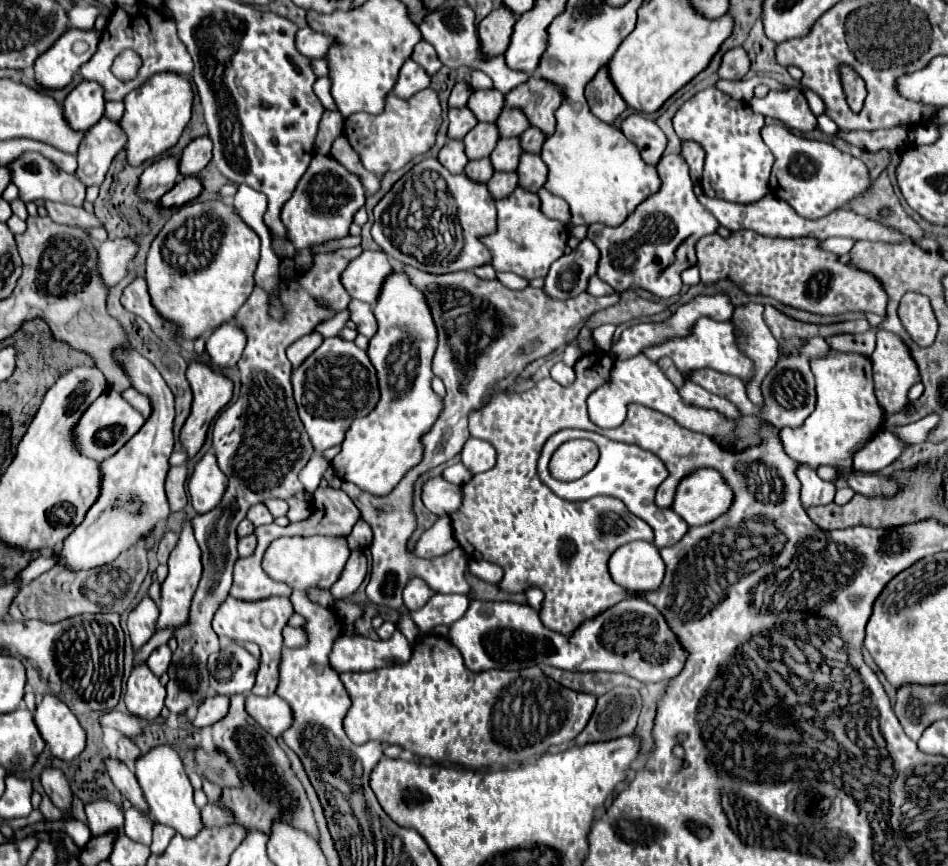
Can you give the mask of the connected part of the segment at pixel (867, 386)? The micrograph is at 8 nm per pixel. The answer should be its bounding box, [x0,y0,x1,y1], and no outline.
[780,348,900,497]

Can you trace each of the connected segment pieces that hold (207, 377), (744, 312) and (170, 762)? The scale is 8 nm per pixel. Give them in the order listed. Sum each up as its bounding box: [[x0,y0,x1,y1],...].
[[180,360,234,458],[732,304,778,404],[134,746,204,838]]

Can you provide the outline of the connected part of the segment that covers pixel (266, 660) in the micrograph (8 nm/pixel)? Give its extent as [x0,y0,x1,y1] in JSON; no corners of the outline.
[212,596,292,696]

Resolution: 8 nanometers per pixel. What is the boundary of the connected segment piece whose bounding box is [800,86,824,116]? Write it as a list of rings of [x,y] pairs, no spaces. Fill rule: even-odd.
[[[800,86],[800,92],[806,96],[806,100],[808,100],[808,104],[810,104],[810,110],[812,110],[816,116],[824,114],[824,102],[822,102],[820,96],[816,96],[816,92],[812,92],[812,90],[808,90],[808,88],[802,88],[802,86]]]

